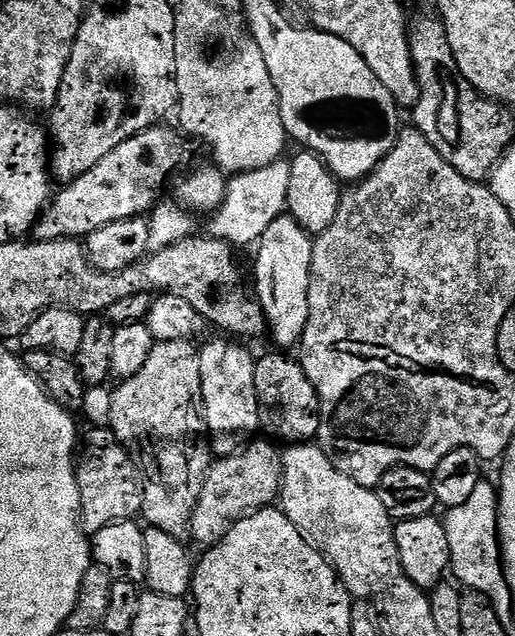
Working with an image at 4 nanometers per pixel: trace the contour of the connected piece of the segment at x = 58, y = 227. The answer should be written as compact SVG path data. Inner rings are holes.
M155 127L153 129L146 129L143 133L137 133L135 137L128 138L124 143L120 143L120 147L116 147L116 151L108 151L108 155L104 155L104 159L100 159L100 163L96 163L96 167L92 167L92 171L88 171L84 175L80 175L75 181L63 184L62 190L53 194L52 200L42 210L37 221L33 225L32 237L36 241L73 241L75 239L85 239L92 235L92 231L100 231L100 227L108 227L108 223L120 223L120 219L132 219L133 217L140 217L149 214L155 205L160 201L158 192L165 187L170 181L170 176L173 175L177 169L182 169L186 165L186 160L189 159L190 153L186 150L187 142L184 140L183 134L177 128L162 129L166 127Z

